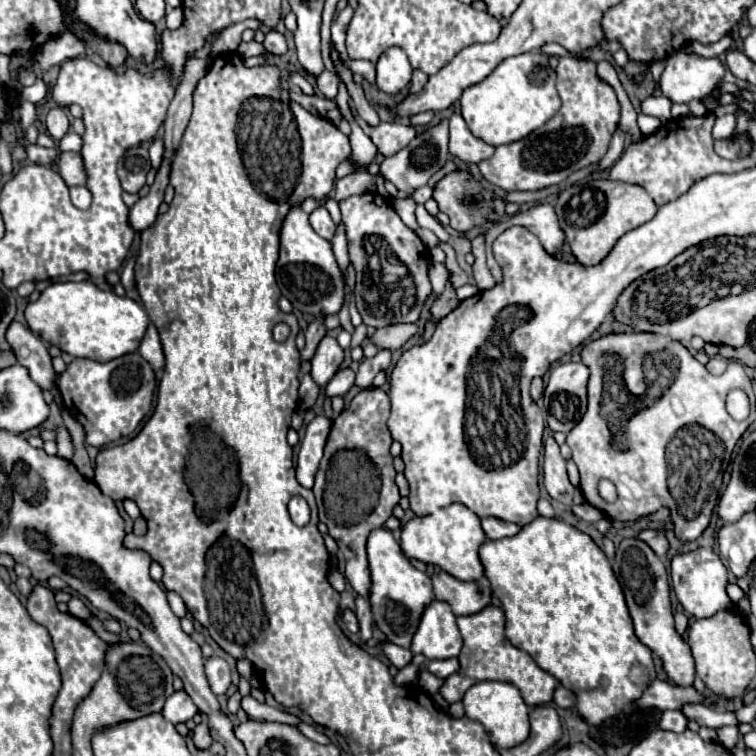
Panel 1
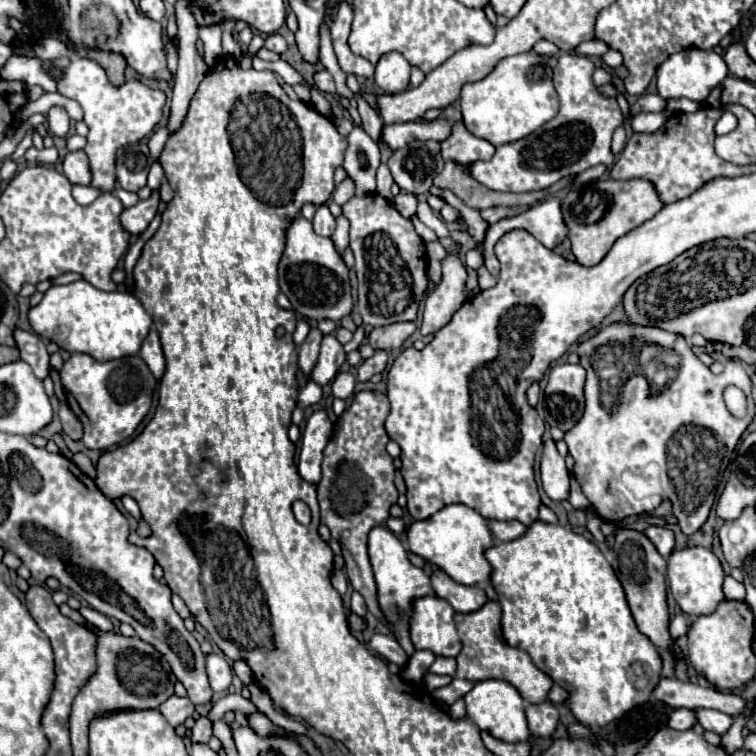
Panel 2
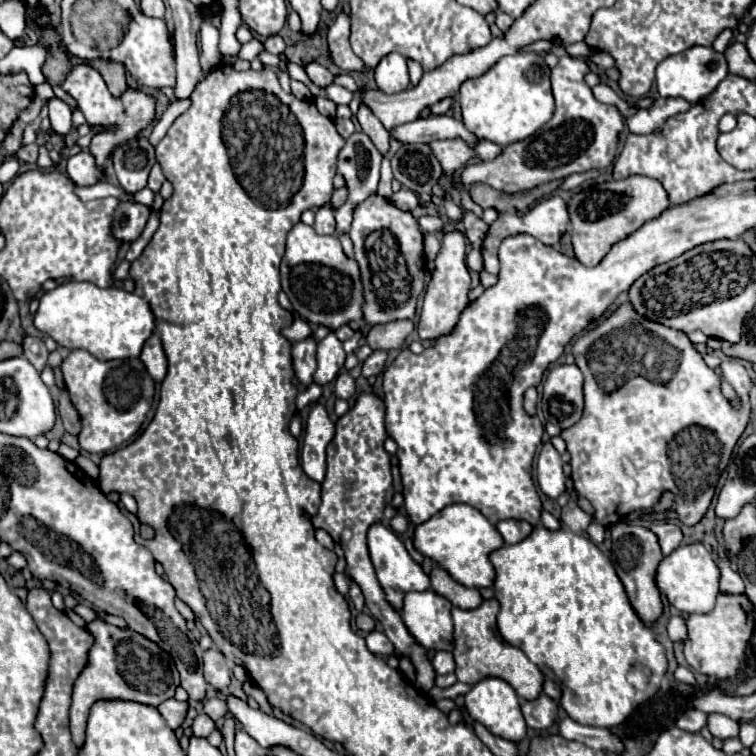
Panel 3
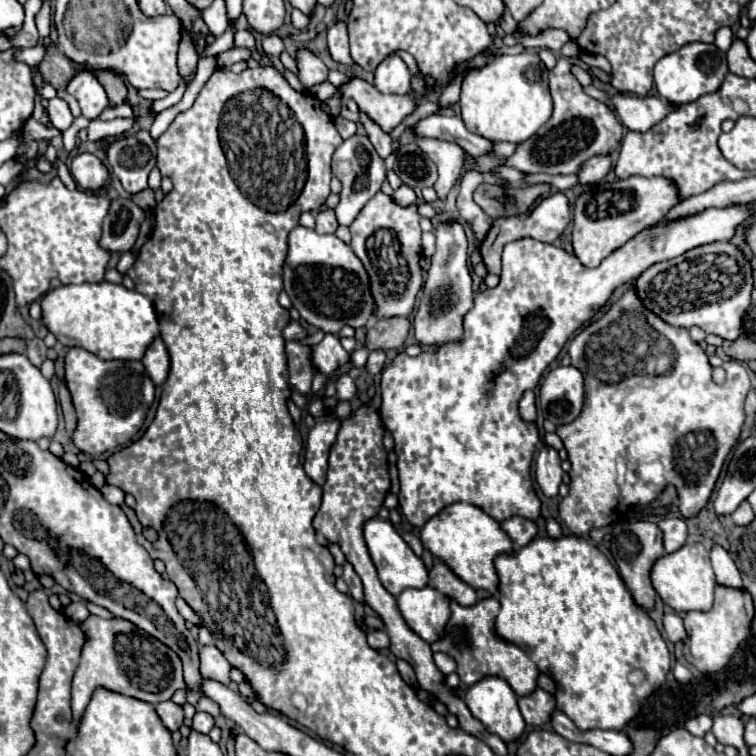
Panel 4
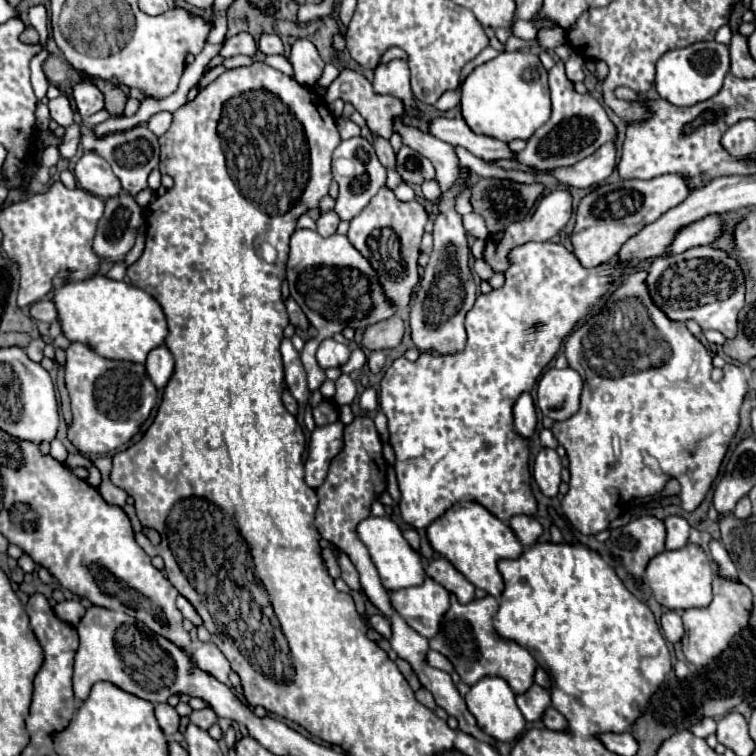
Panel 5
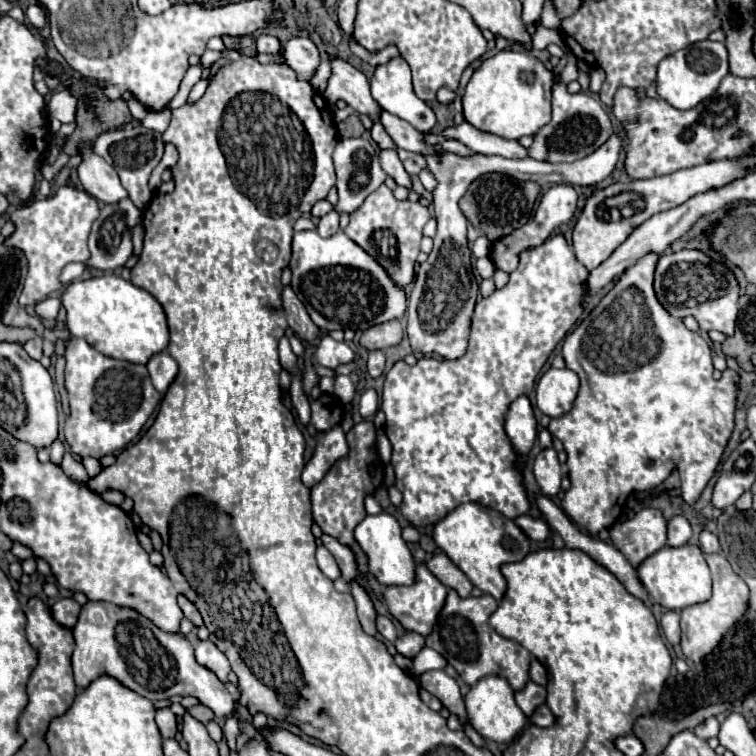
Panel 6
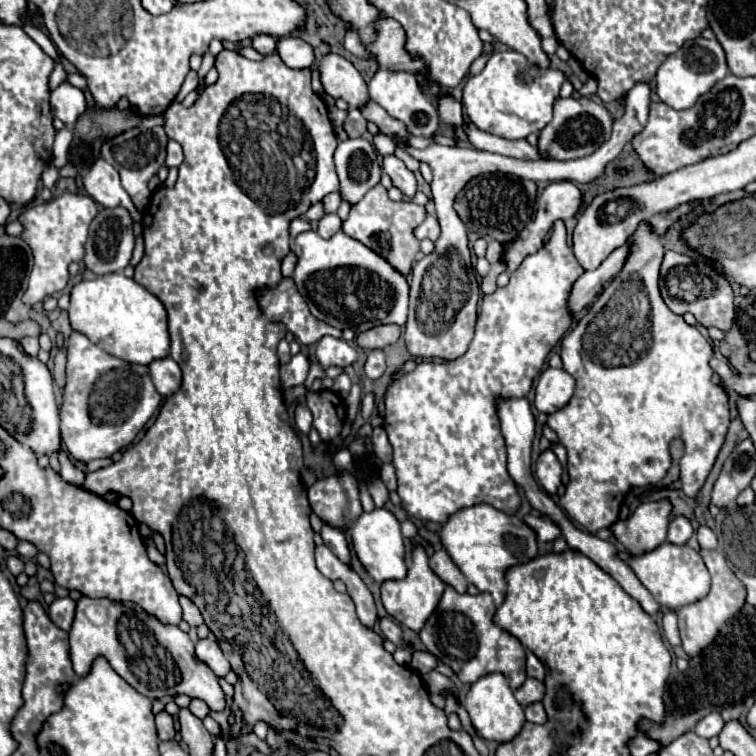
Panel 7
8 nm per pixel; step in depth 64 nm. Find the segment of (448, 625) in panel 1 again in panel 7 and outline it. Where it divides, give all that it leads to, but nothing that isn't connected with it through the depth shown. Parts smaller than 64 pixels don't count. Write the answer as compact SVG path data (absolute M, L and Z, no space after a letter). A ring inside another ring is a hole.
M416 546L412 552L412 558L408 560L408 576L404 580L390 580L382 584L382 602L386 612L400 624L408 626L414 632L422 630L422 624L426 624L426 620L432 616L434 608L438 606L438 600L442 598L446 584L430 570L428 566L428 556L426 552Z

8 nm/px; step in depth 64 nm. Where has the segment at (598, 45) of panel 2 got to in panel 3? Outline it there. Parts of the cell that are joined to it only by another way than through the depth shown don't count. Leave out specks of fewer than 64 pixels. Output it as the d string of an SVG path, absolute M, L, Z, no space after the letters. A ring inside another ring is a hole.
M584 41L577 42L565 47L566 52L572 57L589 57L596 52L595 49L588 46Z

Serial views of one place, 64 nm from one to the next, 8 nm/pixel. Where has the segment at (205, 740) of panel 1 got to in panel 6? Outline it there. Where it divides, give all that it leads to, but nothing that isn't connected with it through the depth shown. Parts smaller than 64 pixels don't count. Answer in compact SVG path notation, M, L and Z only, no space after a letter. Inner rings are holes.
M198 704L198 706L192 706L190 710L188 710L188 714L190 716L194 716L198 722L202 722L202 724L208 724L210 720L214 720L214 712L210 710L210 708L206 708L204 704Z

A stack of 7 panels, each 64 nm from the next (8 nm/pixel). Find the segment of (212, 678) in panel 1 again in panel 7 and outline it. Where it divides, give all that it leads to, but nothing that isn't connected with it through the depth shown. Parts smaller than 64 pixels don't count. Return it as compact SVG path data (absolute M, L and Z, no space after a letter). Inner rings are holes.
M204 638L196 644L196 658L204 662L218 678L224 678L230 672L230 664L214 638Z

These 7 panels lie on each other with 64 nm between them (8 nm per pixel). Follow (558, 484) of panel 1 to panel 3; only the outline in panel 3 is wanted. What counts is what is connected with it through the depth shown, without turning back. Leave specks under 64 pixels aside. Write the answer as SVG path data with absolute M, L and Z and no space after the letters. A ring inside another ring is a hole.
M546 442L538 456L538 484L548 498L558 498L566 492L566 476L562 466L564 462L556 448Z

